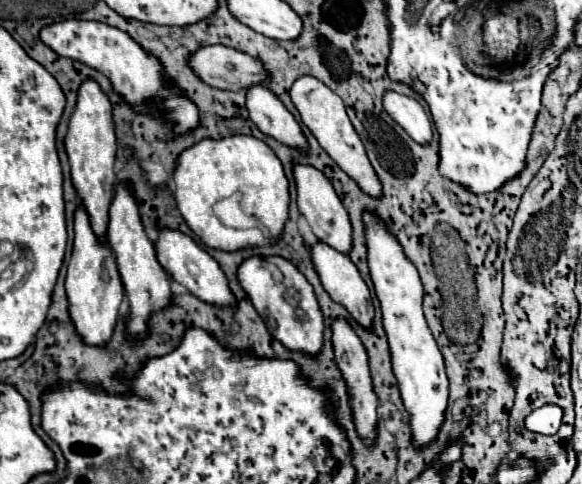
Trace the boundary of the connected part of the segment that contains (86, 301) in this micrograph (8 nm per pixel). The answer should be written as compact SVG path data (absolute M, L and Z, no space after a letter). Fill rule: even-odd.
M79 204L75 210L75 242L73 242L73 256L67 268L65 288L69 296L71 318L75 322L75 328L79 330L79 336L83 338L83 342L103 346L103 342L111 338L111 330L115 328L125 288L121 282L121 274L117 270L115 254L107 246L107 242L103 242L91 230L91 220L83 204Z

